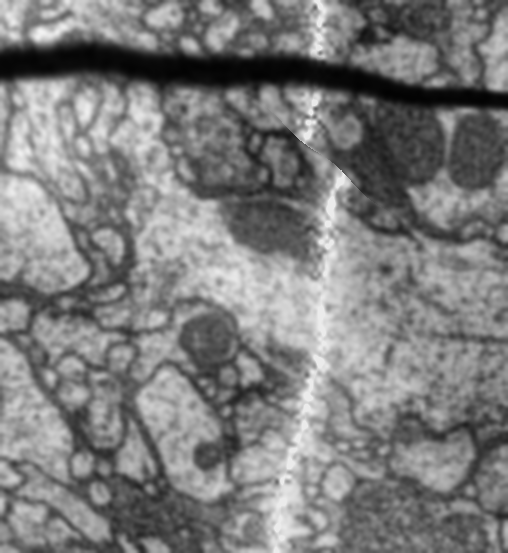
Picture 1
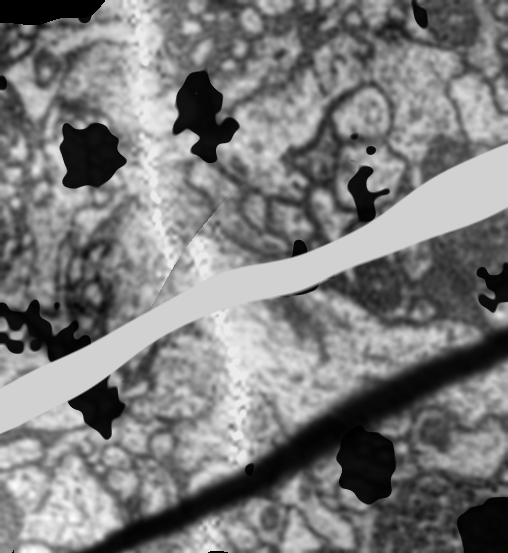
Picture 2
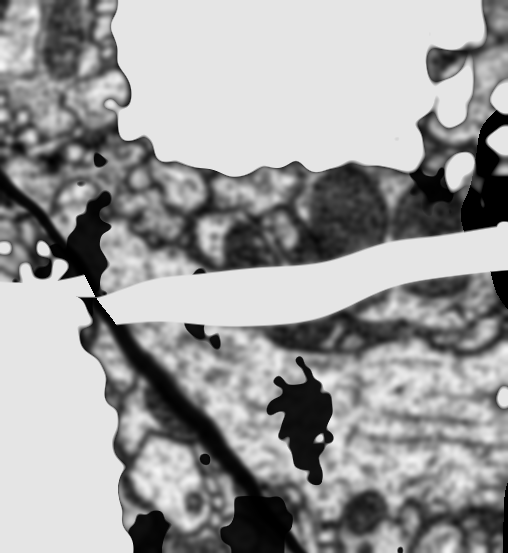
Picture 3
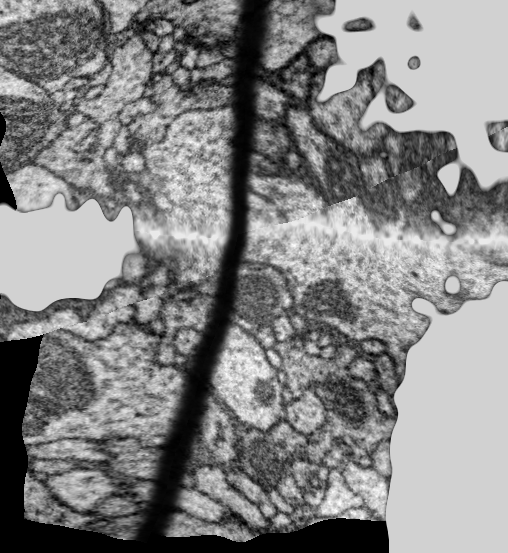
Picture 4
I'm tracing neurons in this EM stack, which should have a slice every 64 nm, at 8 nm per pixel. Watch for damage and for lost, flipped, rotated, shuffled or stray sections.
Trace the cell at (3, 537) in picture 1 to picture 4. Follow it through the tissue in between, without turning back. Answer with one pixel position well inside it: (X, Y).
(120, 507)

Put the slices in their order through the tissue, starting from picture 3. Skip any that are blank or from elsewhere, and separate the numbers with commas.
3, 4, 2, 1

